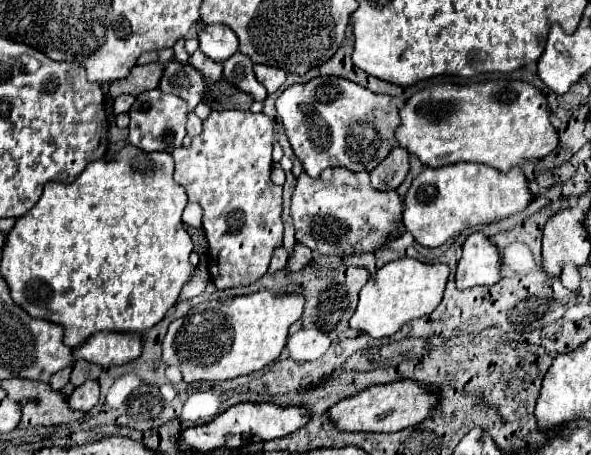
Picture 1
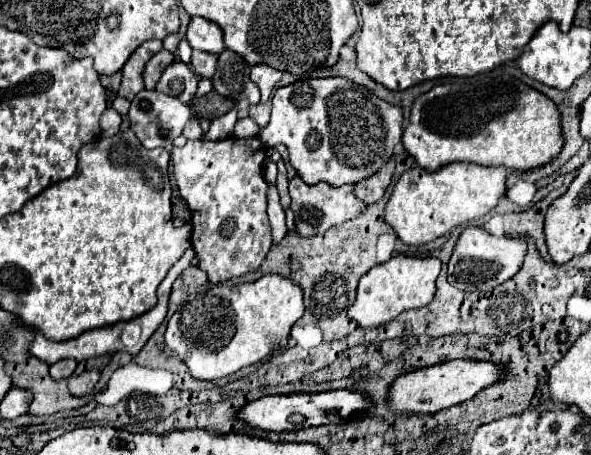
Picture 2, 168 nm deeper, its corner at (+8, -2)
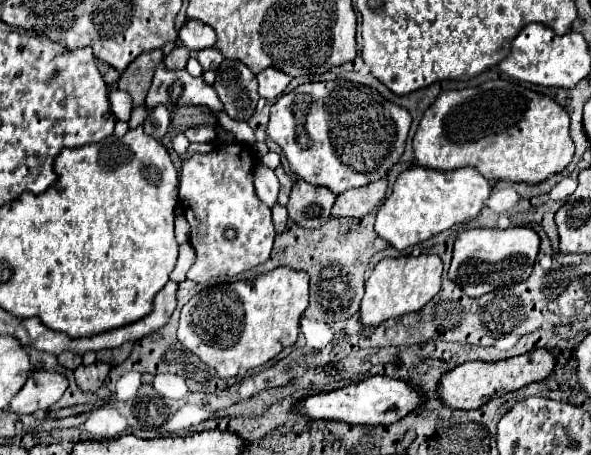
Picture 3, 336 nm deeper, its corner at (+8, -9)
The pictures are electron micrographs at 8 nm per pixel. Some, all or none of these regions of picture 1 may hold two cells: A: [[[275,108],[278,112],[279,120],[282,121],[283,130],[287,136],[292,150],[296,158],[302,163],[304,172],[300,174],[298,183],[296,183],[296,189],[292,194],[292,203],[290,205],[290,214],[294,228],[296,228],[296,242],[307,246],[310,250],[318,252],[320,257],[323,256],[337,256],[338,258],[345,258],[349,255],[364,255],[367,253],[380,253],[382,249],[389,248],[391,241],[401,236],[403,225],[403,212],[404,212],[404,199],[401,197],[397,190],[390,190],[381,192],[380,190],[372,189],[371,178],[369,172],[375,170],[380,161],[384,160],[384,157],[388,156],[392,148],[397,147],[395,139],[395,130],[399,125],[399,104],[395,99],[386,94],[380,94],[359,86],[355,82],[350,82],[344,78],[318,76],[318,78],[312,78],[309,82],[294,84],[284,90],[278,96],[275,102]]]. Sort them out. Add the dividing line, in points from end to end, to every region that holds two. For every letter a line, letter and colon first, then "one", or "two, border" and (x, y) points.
A: two, border (304, 171), (315, 177), (327, 167), (343, 166), (356, 171), (364, 170), (368, 173)

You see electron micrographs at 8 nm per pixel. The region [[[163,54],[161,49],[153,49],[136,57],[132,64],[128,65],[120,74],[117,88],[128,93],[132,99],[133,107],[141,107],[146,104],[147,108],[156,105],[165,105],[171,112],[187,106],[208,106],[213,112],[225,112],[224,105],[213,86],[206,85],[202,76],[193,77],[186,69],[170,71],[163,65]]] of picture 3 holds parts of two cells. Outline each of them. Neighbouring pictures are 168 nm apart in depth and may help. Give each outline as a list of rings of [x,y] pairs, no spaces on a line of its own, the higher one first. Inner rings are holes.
[[[162,48],[147,51],[136,57],[136,60],[132,61],[132,64],[120,74],[116,87],[128,93],[133,107],[141,107],[142,104],[145,104],[157,66],[163,64],[164,56]]]
[[[163,64],[157,66],[156,74],[154,74],[152,80],[152,86],[147,93],[145,99],[147,108],[156,105],[165,105],[171,112],[176,109],[187,106],[208,106],[213,112],[225,112],[224,105],[221,104],[220,98],[217,97],[217,93],[213,86],[206,85],[202,76],[193,77],[186,69],[177,69],[170,71],[166,69]]]

